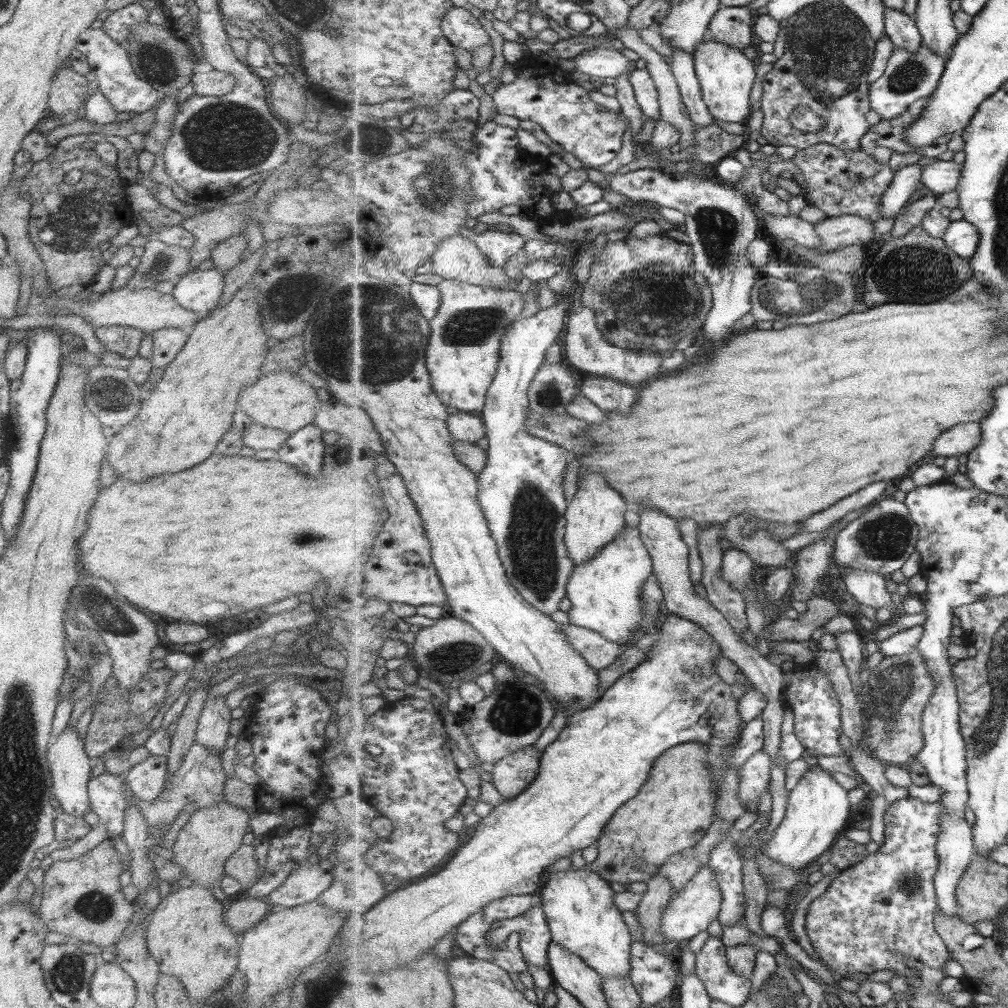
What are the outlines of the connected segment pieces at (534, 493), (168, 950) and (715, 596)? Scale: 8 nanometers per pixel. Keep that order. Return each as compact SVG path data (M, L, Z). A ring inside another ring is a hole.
M560 295L558 298L558 303L555 306L539 309L539 311L533 315L533 317L528 317L523 319L518 318L517 322L513 323L510 330L507 331L505 338L503 338L503 343L501 343L501 360L498 368L498 375L495 377L494 383L490 386L488 395L486 398L486 407L482 411L482 419L486 424L486 438L489 442L488 459L487 466L478 475L479 481L479 502L482 506L483 512L487 517L490 524L490 531L496 543L498 544L498 551L500 557L502 558L503 566L506 568L507 576L510 581L518 588L521 596L532 605L535 605L543 614L551 616L559 610L563 598L568 595L568 584L570 583L570 576L574 574L576 564L574 560L570 557L570 550L566 543L566 528L568 520L565 520L565 510L567 510L567 496L565 496L565 490L563 490L563 482L565 482L565 474L567 474L567 466L569 462L573 460L573 454L568 450L565 450L562 446L552 443L551 441L545 440L543 437L535 436L528 427L528 420L530 420L530 386L534 382L539 369L546 362L546 354L549 348L555 345L555 342L562 338L565 333L565 326L563 325L563 320L567 318L567 310L570 309L572 305L565 302L565 295Z
M190 884L186 888L173 887L147 916L144 937L148 953L163 974L177 976L183 982L187 998L193 1004L199 1004L215 988L221 988L237 966L239 940L223 922L225 907L223 900L214 897L208 888Z
M711 526L700 534L698 550L702 559L702 574L700 582L707 590L708 600L718 608L731 623L737 634L749 626L745 614L745 600L743 595L736 591L729 581L724 579L724 550L719 544L721 526Z

